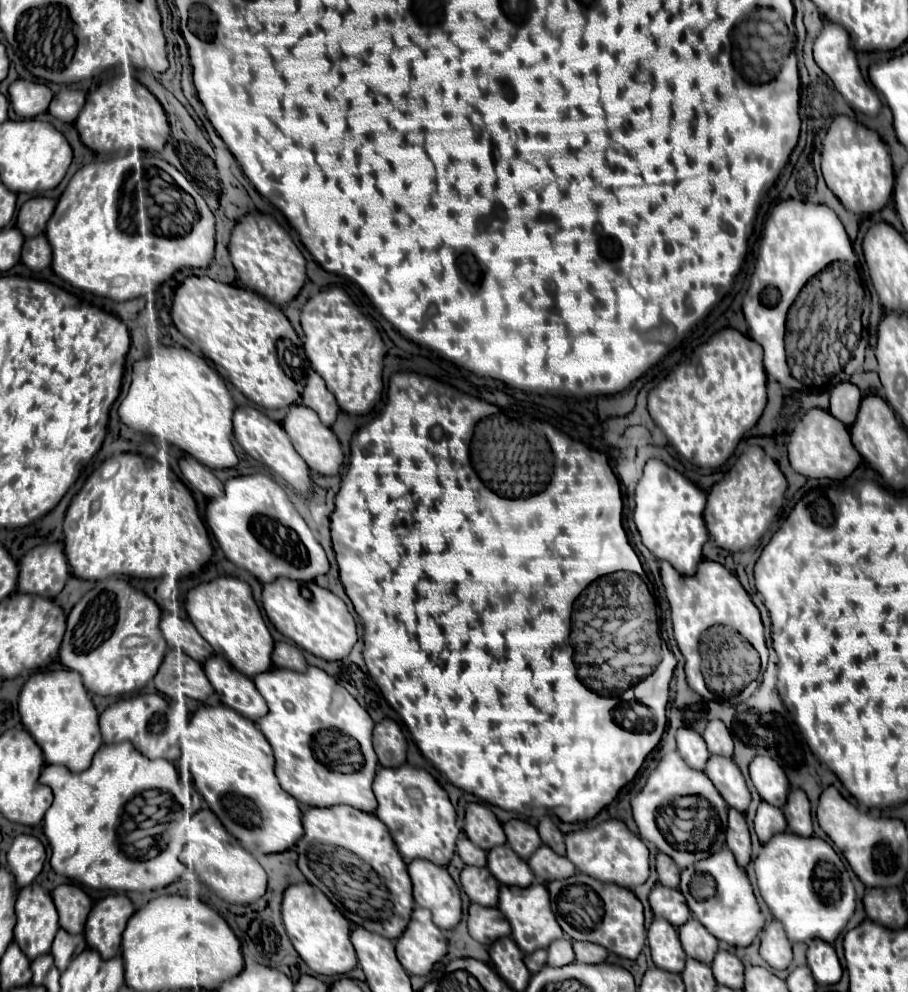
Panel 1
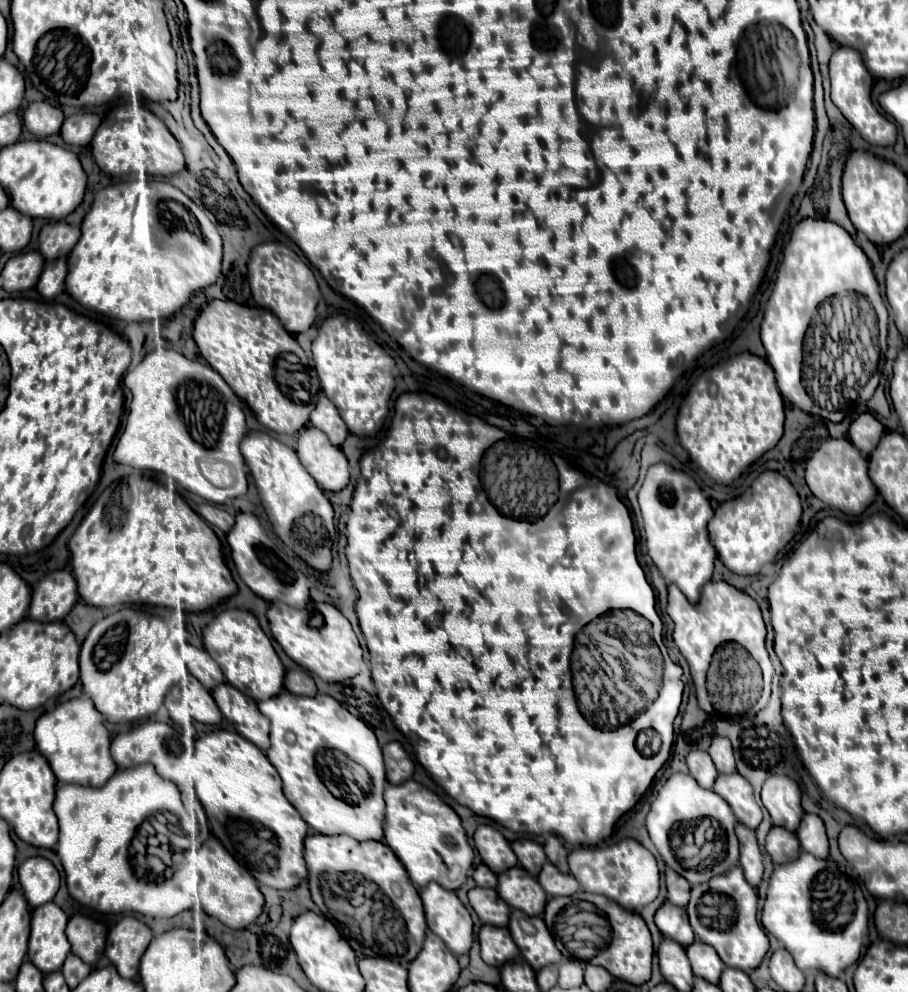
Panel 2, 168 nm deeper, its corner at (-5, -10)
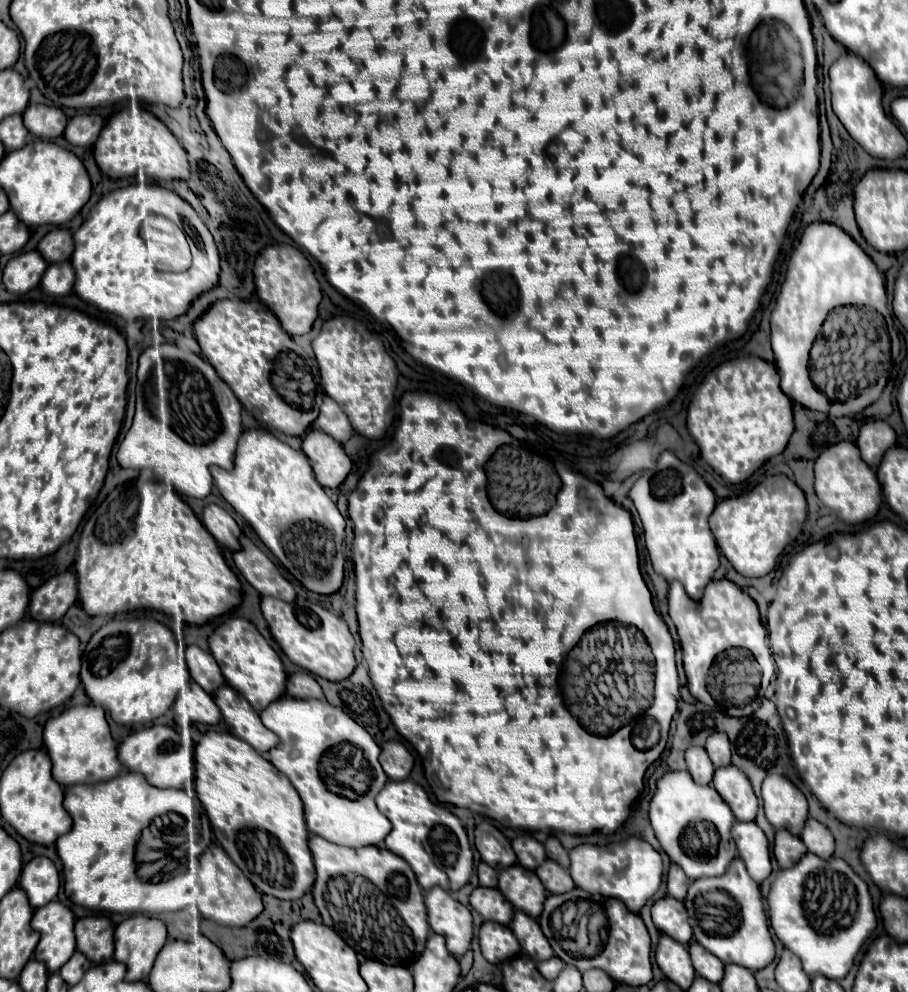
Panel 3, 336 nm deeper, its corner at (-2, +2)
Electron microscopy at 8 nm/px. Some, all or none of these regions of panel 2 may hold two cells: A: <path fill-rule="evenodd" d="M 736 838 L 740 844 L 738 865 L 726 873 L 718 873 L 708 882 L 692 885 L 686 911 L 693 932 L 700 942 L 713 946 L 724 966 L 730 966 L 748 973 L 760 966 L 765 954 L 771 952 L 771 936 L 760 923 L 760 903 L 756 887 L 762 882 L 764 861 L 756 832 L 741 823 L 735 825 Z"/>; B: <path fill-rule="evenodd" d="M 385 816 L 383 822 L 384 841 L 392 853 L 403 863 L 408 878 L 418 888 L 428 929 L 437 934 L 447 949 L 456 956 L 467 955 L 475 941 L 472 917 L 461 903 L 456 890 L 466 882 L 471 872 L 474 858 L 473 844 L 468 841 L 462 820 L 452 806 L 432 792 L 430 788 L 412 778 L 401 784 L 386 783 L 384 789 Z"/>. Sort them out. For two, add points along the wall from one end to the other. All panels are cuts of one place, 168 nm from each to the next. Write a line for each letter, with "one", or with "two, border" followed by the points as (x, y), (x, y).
A: two, border (738, 864), (742, 867), (746, 880), (755, 887)
B: two, border (418, 889), (431, 881), (437, 881), (447, 889), (455, 891)

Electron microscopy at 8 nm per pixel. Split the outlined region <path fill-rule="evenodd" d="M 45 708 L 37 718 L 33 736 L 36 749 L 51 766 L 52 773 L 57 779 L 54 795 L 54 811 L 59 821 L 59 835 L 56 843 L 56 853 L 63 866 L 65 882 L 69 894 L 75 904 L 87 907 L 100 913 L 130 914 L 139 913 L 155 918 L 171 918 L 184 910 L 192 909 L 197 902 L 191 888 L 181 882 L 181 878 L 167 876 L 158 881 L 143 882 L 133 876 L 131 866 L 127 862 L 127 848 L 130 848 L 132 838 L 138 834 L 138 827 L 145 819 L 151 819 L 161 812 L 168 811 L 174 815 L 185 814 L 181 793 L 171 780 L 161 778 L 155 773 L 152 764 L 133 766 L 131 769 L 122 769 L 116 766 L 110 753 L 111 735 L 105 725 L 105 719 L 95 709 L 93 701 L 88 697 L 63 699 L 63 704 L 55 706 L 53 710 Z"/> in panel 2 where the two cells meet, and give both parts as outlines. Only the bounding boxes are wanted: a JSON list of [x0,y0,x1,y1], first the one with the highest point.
[[33,697,118,787],[54,764,197,918]]

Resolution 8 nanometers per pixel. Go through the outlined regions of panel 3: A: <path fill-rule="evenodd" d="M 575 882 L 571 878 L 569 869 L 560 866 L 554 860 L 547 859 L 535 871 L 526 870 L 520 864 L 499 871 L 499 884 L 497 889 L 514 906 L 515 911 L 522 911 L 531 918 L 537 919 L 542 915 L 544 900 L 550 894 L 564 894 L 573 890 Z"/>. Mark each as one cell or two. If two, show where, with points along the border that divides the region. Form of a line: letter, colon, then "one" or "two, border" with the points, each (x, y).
A: two, border (535, 871), (534, 873), (549, 893)

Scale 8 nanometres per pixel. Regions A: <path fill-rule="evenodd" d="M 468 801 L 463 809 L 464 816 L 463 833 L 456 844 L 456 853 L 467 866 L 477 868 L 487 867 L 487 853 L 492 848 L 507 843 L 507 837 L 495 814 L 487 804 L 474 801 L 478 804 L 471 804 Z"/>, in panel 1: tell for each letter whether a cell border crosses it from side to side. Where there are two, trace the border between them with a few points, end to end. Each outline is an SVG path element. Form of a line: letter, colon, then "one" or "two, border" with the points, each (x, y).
A: two, border (462, 833), (475, 844), (486, 853)

